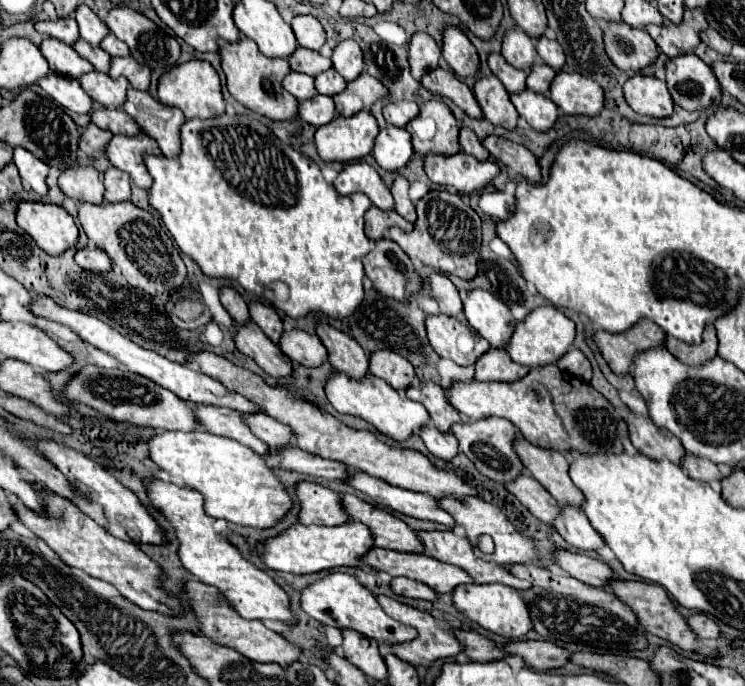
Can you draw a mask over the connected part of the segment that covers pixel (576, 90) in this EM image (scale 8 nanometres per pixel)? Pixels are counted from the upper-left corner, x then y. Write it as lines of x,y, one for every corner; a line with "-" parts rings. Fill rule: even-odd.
564,70
554,78
550,86
550,98
566,114
598,116
604,108
604,90
600,84

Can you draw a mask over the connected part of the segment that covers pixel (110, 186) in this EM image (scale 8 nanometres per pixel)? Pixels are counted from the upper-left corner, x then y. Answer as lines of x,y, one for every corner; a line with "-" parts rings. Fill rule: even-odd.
110,168
106,174
104,174
104,186
106,186
106,194
104,198
108,202
126,202
130,200
130,176
116,170
116,168

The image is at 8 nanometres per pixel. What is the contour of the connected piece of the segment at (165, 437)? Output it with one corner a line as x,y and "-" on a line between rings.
158,432
148,440
150,460
170,476
178,476
188,488
204,496
204,510
212,518
224,518
238,526
270,528
292,506
282,482
272,474
266,462
236,440
196,432

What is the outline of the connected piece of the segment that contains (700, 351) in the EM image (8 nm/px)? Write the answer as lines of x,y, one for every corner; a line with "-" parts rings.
708,324
706,332
704,332
704,340
700,346
690,346
690,344
684,344
672,336
668,336
666,340
666,348
684,364
688,366
702,366
704,362
712,360
716,356
716,346
718,346
718,340
716,340
716,330
712,324

